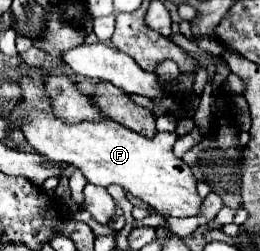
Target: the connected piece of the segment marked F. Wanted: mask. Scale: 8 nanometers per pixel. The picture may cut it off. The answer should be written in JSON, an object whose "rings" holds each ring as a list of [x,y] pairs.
{"rings":[[[21,100],[21,114],[17,116],[19,128],[27,142],[51,162],[73,164],[95,186],[119,184],[131,196],[153,206],[165,216],[195,216],[199,214],[201,198],[195,190],[195,176],[191,168],[177,156],[173,156],[175,132],[157,132],[155,138],[145,138],[127,130],[123,124],[101,118],[97,122],[69,124],[57,118],[53,112],[41,108],[29,108],[27,100]]]}

